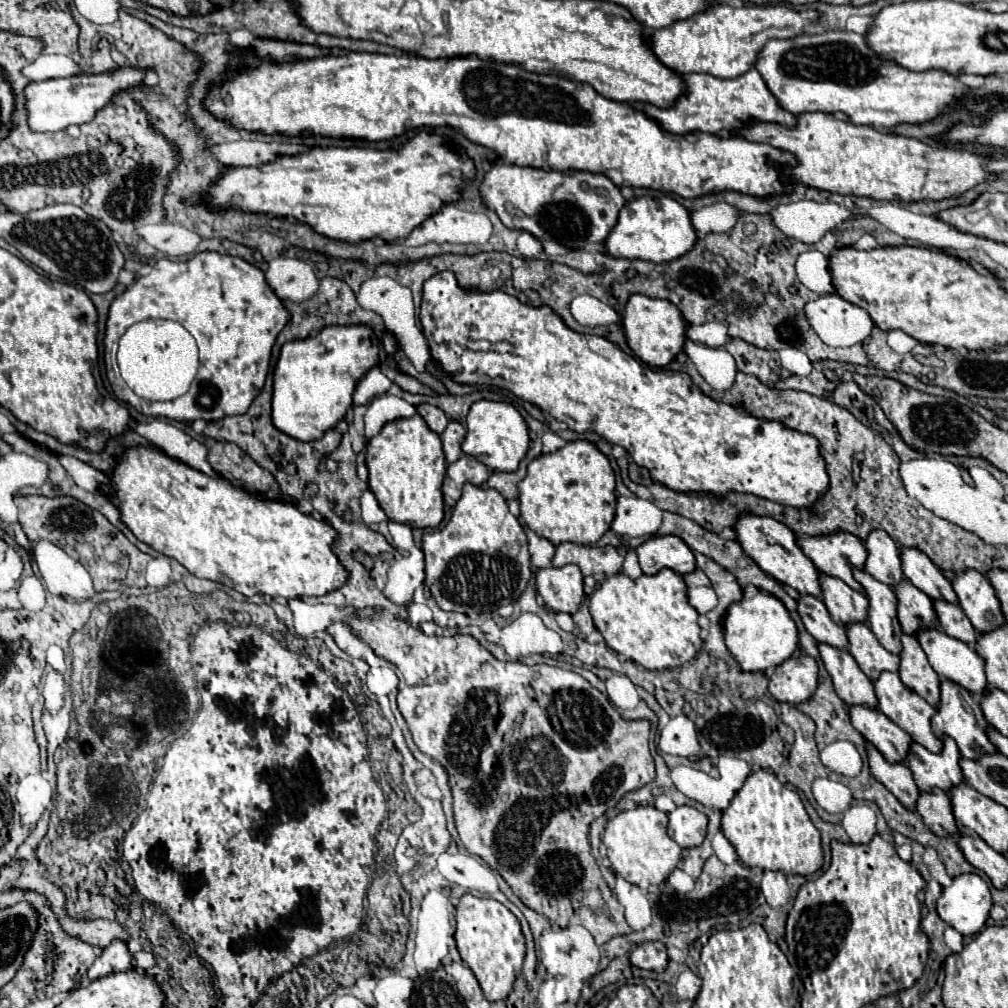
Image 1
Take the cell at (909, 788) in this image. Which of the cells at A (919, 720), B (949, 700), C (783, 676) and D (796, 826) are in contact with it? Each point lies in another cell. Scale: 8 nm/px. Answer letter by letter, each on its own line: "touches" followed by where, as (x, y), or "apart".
A: apart
B: apart
C: apart
D: apart

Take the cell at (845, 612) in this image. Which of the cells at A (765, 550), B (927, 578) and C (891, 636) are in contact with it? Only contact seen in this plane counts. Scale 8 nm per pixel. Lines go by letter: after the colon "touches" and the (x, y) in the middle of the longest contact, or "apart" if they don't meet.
A: touches (821, 585)
B: apart
C: touches (868, 607)

